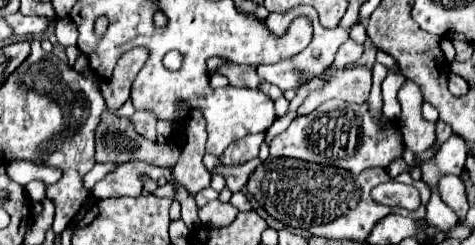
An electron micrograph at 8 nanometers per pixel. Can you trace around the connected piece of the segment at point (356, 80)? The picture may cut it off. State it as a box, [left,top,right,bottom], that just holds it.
[298,68,372,114]

